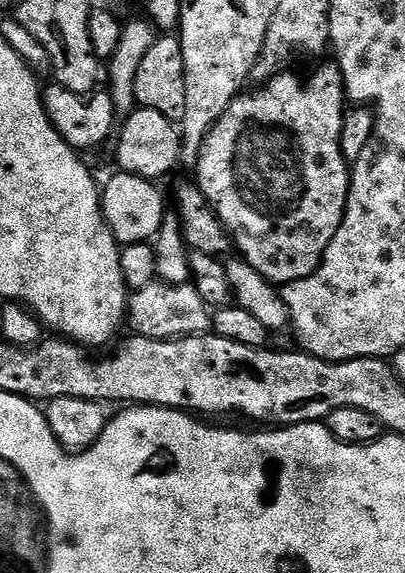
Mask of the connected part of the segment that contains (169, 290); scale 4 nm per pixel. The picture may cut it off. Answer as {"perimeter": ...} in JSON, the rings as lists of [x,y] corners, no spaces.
{"perimeter":[[[158,281],[145,285],[145,289],[137,289],[130,292],[127,300],[126,322],[131,323],[131,331],[141,337],[150,339],[181,339],[185,335],[198,335],[206,332],[212,326],[213,315],[207,306],[207,302],[197,293],[194,283],[182,283],[180,287],[172,283],[160,283]]]}

